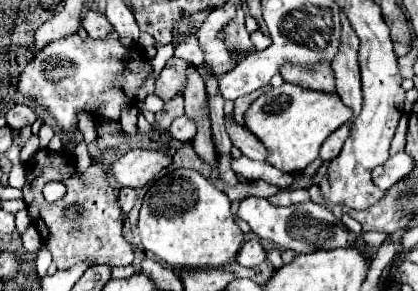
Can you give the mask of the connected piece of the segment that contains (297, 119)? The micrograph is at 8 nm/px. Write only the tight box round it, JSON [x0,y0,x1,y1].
[246,83,352,173]

